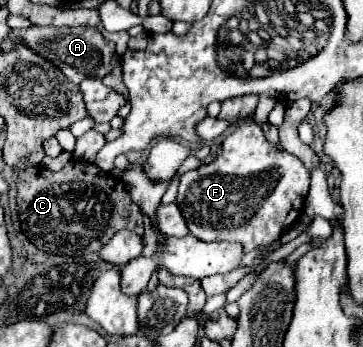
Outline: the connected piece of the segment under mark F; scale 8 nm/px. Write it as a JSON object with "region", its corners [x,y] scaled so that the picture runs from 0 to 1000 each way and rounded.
{"region":[[[705,354],[639,372],[612,424],[617,441],[584,470],[496,504],[485,591],[518,643],[518,666],[551,695],[661,700],[672,729],[738,712],[832,625],[854,499],[821,452],[749,424]]]}

